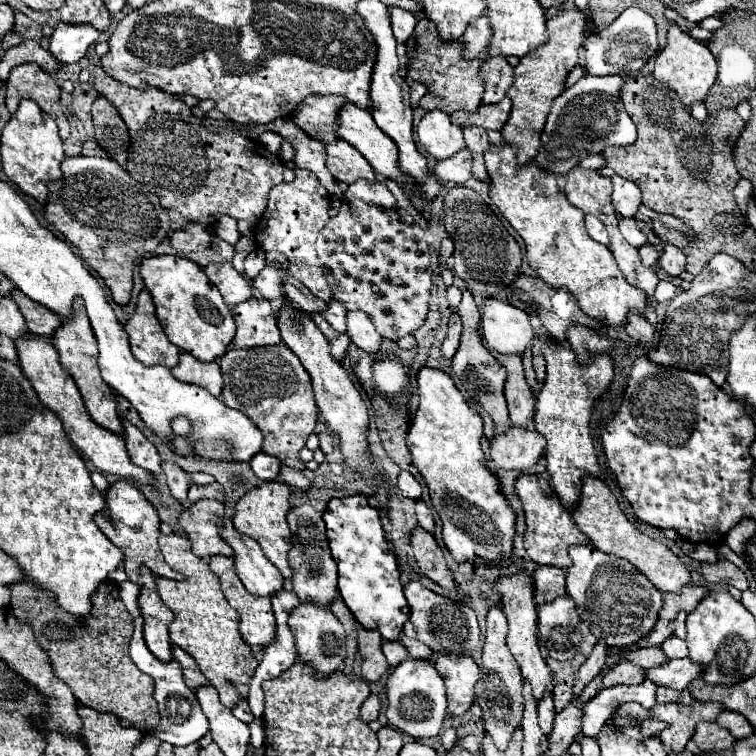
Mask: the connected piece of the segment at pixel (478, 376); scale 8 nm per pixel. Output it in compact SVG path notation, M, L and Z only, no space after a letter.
M466 290L462 296L462 302L456 308L458 316L462 318L462 336L460 336L460 346L452 358L452 370L458 376L462 388L468 392L468 396L472 400L476 400L492 418L494 422L494 430L496 434L502 434L508 428L508 408L506 408L506 398L504 398L504 382L506 382L506 368L484 348L484 344L480 342L478 334L476 334L476 326L480 320L480 312L478 306L472 298L472 294Z

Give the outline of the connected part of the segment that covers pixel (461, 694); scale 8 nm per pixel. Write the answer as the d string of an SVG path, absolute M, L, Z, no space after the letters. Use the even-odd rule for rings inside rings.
M438 656L434 660L438 674L446 682L448 710L452 716L462 716L474 702L474 684L478 682L478 664L470 656Z

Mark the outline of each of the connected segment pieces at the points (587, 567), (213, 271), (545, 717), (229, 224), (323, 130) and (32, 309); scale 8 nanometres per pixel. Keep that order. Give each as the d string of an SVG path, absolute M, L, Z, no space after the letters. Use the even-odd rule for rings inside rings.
M570 546L572 568L566 574L568 596L576 602L580 620L588 622L590 632L606 642L610 648L626 648L638 644L658 622L658 612L662 608L662 594L646 582L646 578L622 558L604 554L594 546Z
M210 262L204 268L208 280L220 290L224 302L228 306L236 306L248 298L252 298L252 288L244 280L240 272L234 270L230 262Z
M544 694L538 700L538 722L540 722L540 728L542 728L544 734L550 734L554 716L556 716L556 710L554 710L554 704L552 704L552 694Z
M222 216L218 220L218 226L216 226L216 234L226 240L228 244L236 244L238 238L240 238L240 232L236 230L236 220L230 218L230 216Z
M308 96L302 100L292 114L292 120L298 128L302 128L310 138L330 144L338 140L338 114L346 104L344 98L338 96Z
M18 288L10 292L10 298L14 298L16 306L22 310L28 330L36 336L52 336L52 332L60 326L60 318L56 314L50 314L50 310L46 310L46 306L38 306L34 302L30 302L30 298L26 298L24 294L18 294Z

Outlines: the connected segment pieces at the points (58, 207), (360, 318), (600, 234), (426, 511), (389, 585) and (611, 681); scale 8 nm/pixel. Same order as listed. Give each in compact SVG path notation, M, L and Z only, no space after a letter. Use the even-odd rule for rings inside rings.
M74 156L66 158L62 164L62 178L48 184L48 204L44 218L52 224L70 244L74 244L84 258L84 262L104 280L110 288L112 300L116 304L128 304L132 292L132 268L138 258L152 256L156 246L168 236L170 220L168 212L160 206L160 200L152 192L144 192L142 184L138 184L122 166L108 158L86 158Z
M348 312L346 314L346 332L350 334L350 340L362 348L368 354L376 354L382 342L382 336L378 336L378 332L374 330L374 324L370 322L370 318L362 312Z
M586 214L586 216L584 216L584 222L586 222L586 228L588 228L590 238L594 238L596 242L602 242L602 244L606 244L606 246L608 246L610 238L608 238L608 232L606 232L606 228L602 226L602 222L600 222L598 218L590 216L590 214Z
M422 500L416 502L416 516L418 516L418 524L424 526L426 530L434 530L434 518L432 518L432 510L430 506L426 506Z
M356 494L332 498L322 518L326 522L332 558L338 564L338 590L342 600L366 630L378 630L386 640L398 640L410 610L402 592L394 552L384 538L378 510L370 506L366 496Z
M620 662L602 674L602 688L610 688L616 684L640 684L644 680L644 668L634 666L632 662Z

